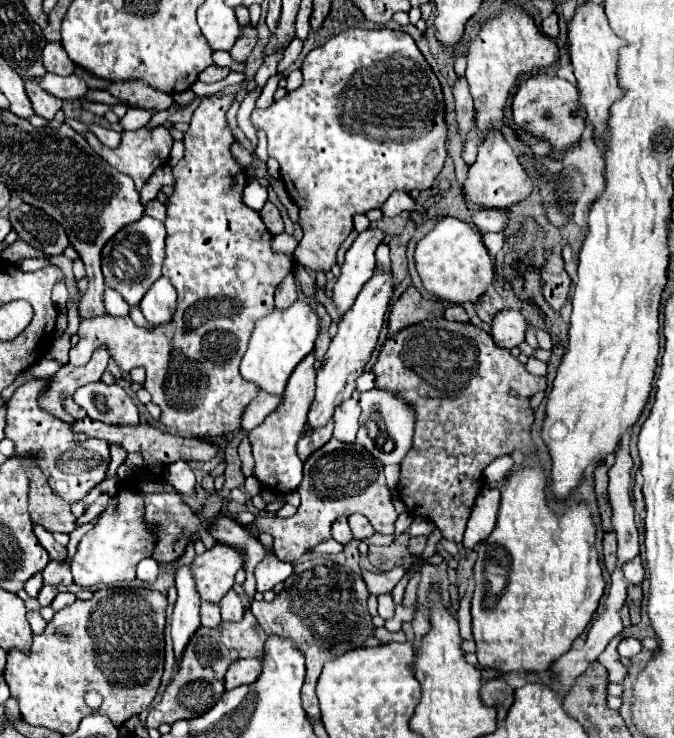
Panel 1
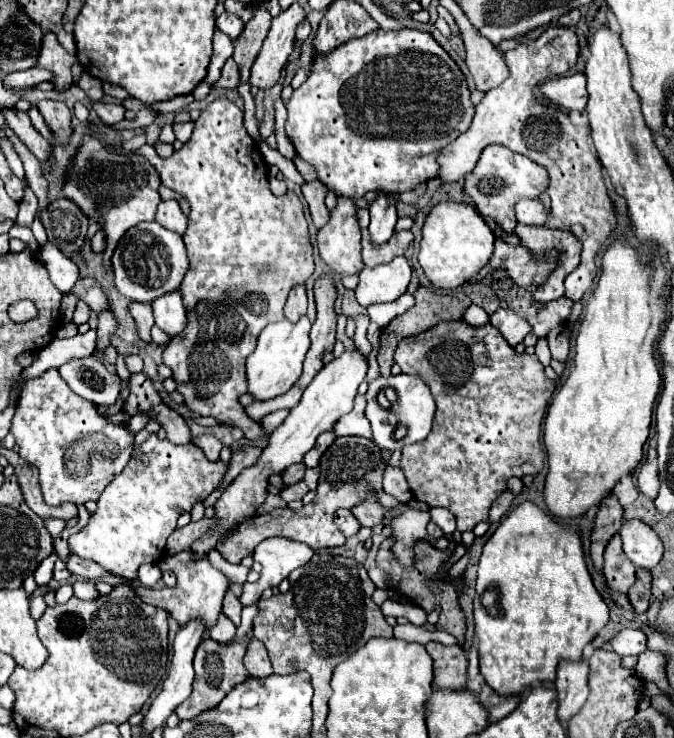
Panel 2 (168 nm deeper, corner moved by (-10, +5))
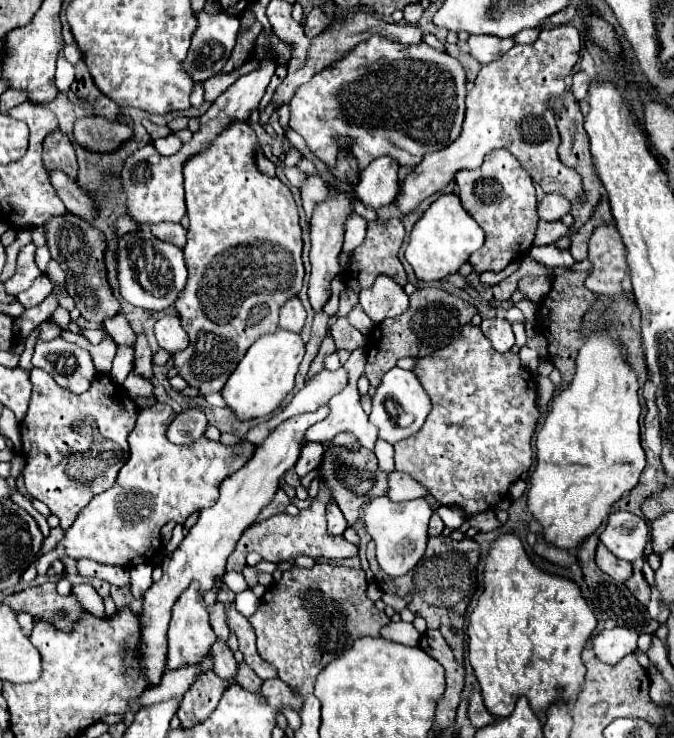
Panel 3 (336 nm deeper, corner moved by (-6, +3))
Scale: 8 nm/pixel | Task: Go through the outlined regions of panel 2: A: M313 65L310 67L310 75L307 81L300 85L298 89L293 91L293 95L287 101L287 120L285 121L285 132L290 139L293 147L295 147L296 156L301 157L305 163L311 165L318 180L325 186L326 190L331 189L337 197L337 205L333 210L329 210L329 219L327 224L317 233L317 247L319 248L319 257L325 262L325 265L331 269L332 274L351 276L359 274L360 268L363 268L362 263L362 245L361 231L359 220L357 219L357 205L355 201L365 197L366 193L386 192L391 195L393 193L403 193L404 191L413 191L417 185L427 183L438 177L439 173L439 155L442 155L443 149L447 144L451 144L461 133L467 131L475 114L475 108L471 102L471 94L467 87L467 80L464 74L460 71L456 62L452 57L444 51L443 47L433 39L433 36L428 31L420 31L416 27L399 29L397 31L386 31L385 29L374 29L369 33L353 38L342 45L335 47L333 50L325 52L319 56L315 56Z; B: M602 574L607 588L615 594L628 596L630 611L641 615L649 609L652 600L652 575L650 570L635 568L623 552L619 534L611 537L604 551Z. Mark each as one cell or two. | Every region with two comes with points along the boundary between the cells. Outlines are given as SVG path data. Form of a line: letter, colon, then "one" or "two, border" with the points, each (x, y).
A: one
B: two, border (636, 568), (635, 583), (628, 590), (628, 595)

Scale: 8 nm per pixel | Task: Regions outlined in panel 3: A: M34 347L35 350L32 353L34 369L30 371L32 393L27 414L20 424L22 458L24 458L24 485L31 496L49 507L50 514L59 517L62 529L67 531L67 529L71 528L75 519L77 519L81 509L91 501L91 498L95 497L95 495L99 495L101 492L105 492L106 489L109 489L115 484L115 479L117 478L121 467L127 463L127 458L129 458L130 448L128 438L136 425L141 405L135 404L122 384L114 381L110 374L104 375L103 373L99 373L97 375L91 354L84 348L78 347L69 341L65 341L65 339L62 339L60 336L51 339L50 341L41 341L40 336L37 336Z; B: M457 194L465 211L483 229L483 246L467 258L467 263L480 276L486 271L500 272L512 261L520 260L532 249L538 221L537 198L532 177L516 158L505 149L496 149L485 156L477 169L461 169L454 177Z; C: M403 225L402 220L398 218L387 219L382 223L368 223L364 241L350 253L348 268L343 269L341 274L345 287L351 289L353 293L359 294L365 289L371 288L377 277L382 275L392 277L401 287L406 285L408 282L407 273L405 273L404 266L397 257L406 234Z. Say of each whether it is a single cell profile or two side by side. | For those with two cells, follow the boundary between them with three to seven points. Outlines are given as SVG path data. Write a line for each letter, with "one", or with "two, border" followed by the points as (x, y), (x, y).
A: two, border (34, 368), (42, 368), (58, 384), (69, 388), (73, 392), (83, 392), (96, 374)
B: one
C: one

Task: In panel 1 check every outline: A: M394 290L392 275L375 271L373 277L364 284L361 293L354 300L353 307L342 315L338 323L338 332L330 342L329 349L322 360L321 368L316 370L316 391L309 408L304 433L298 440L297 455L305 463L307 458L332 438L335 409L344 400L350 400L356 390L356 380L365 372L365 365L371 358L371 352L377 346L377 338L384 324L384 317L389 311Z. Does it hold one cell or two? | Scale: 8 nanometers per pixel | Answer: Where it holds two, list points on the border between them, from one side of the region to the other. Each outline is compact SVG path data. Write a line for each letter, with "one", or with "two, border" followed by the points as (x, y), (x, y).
A: two, border (331, 421), (315, 429), (304, 431)

